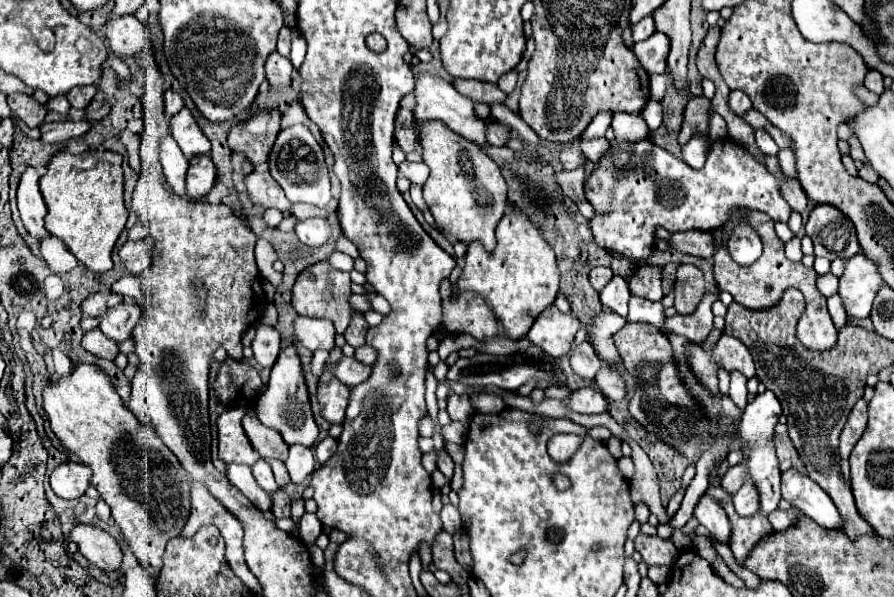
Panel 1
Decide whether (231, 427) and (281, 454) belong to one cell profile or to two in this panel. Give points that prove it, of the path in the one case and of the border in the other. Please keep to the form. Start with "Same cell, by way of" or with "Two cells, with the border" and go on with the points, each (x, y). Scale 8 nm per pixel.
Two cells, with the border (246, 415), (242, 419), (242, 425), (245, 434), (247, 435), (247, 438), (249, 438), (250, 443), (253, 445), (253, 448), (261, 455), (261, 459)

